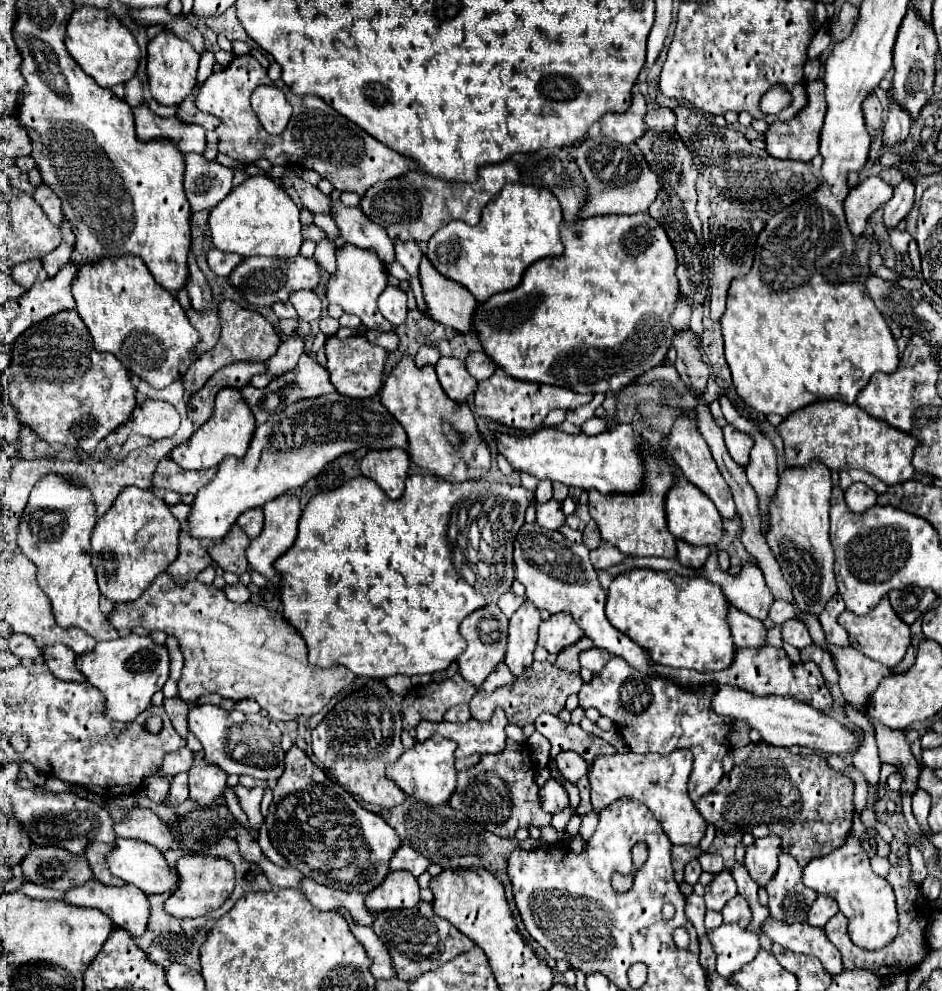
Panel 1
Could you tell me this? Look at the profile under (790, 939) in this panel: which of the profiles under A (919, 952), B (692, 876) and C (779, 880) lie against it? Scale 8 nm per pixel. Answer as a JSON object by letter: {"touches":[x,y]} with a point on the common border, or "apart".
{"A":{"touches":[834,946]},"B":"apart","C":{"touches":[786,922]}}

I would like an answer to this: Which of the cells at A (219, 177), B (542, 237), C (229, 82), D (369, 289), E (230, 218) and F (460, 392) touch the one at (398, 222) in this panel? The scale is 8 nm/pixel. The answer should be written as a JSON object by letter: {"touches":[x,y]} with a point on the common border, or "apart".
{"A":"apart","B":{"touches":[480,215]},"C":{"touches":[389,179]},"D":"apart","E":"apart","F":"apart"}

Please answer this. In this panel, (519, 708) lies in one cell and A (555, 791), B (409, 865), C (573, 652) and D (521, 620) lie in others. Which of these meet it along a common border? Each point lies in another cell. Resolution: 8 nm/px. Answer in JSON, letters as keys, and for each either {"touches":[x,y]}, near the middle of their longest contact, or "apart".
{"A":"apart","B":"apart","C":{"touches":[565,669]},"D":{"touches":[524,671]}}

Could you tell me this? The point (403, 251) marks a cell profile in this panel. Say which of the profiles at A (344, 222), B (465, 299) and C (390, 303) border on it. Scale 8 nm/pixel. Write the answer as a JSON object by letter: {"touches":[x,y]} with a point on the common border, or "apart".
{"A":{"touches":[394,249]},"B":{"touches":[418,265]},"C":"apart"}

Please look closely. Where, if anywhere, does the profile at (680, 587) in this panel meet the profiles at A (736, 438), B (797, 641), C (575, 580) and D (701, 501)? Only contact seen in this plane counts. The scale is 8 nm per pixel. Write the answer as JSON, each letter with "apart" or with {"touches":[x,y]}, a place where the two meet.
{"A":"apart","B":"apart","C":{"touches":[623,632]},"D":"apart"}

